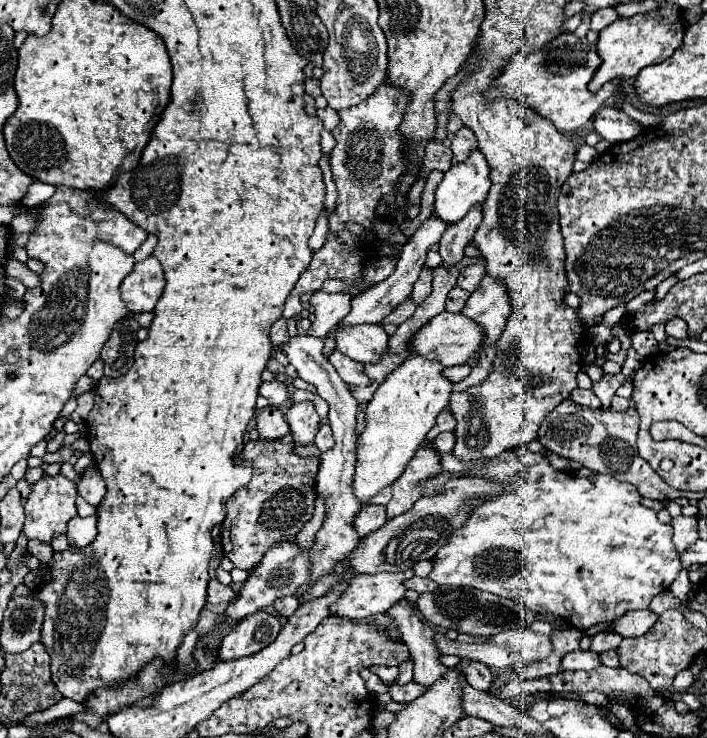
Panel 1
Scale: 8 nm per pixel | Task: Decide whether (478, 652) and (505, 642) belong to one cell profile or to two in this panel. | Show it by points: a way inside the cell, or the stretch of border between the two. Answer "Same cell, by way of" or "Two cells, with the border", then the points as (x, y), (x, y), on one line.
Same cell, by way of (492, 652)

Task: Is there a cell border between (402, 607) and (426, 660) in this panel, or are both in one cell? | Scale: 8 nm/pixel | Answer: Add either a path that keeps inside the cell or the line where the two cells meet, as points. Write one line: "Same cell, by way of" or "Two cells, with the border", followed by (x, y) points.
Same cell, by way of (412, 636), (429, 655)

